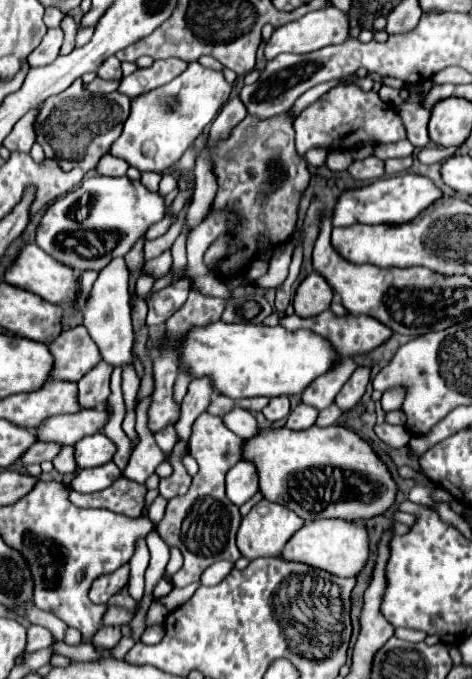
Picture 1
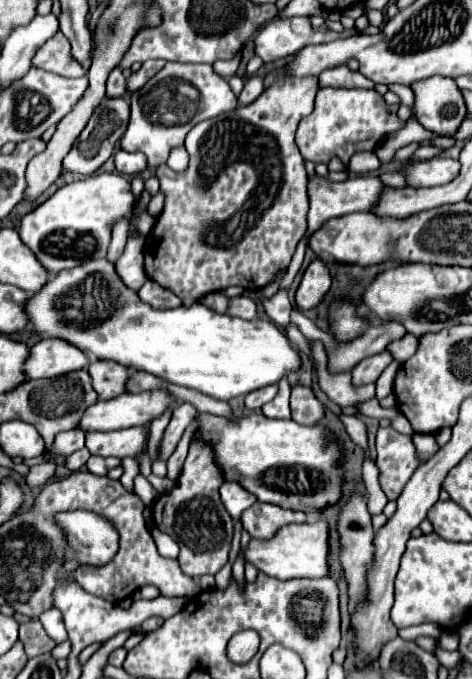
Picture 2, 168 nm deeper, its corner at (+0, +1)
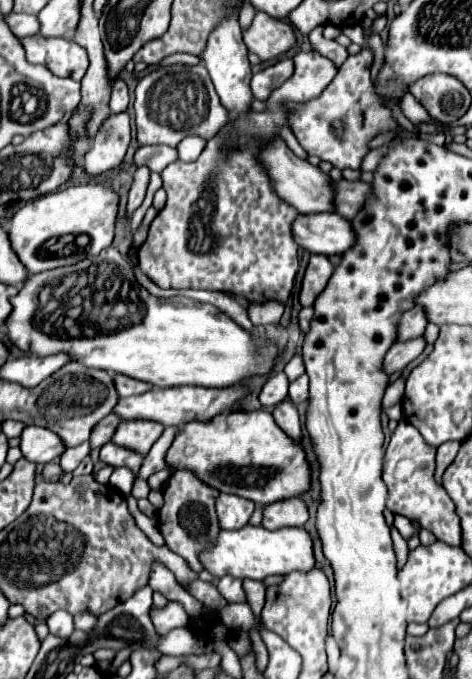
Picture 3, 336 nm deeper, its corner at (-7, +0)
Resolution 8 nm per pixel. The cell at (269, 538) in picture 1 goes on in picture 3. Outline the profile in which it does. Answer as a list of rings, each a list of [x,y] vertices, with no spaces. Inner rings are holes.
[[[301,498],[281,500],[263,508],[261,526],[267,530],[277,530],[283,526],[303,526],[309,520],[307,506]]]

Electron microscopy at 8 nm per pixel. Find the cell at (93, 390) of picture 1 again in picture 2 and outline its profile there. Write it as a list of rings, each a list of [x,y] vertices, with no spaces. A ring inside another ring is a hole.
[[[92,361],[88,373],[92,377],[92,387],[96,387],[100,399],[112,399],[116,395],[126,393],[126,383],[130,379],[126,367],[120,367],[118,363]]]

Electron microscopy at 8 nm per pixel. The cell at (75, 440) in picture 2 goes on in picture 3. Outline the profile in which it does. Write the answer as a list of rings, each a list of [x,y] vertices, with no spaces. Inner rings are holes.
[[[113,414],[105,416],[105,418],[91,430],[91,436],[89,436],[91,448],[95,450],[95,448],[101,448],[103,444],[107,444],[107,442],[111,440],[111,436],[113,436],[113,432],[115,432],[115,428],[117,428],[119,422],[121,422],[121,420],[119,420],[117,416],[113,416]]]

